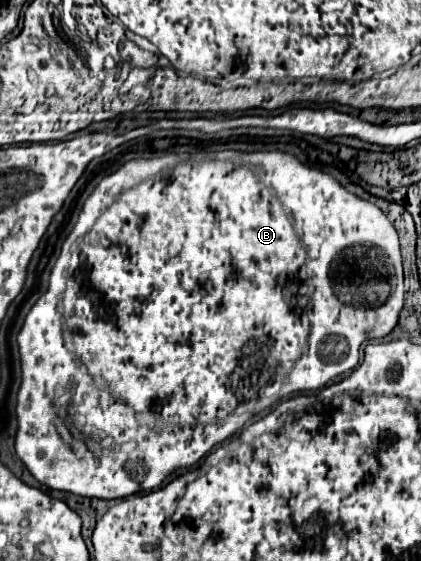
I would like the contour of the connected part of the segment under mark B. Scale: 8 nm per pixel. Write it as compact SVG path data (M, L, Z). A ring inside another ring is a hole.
M202 149L193 154L166 152L150 159L130 160L116 171L104 176L84 202L76 224L62 243L60 254L52 268L48 290L32 306L32 310L28 312L24 324L18 332L22 384L18 390L18 404L16 404L16 416L18 416L16 454L26 464L30 474L36 480L40 480L40 484L54 488L54 490L66 490L66 492L72 492L78 496L106 498L106 500L126 498L126 496L140 494L140 492L150 492L152 488L158 488L172 472L198 464L214 446L218 446L226 438L234 436L238 432L238 428L242 430L244 424L248 424L252 418L260 416L264 410L274 408L278 402L282 402L290 394L316 392L316 390L324 388L332 378L340 378L342 374L352 372L358 366L360 346L366 340L376 340L376 338L384 338L386 334L390 334L392 332L390 316L394 314L394 310L398 314L398 310L402 310L402 306L404 306L404 274L402 274L400 242L398 242L396 228L392 228L392 222L386 220L386 216L380 208L376 208L372 202L348 192L332 174L328 174L320 168L312 168L312 166L300 162L294 154L280 152L280 150L208 152L206 149ZM280 200L282 200L284 208L292 212L294 228L292 228L292 216L288 216L288 212L284 212L284 208L280 206ZM296 232L302 236L302 240L308 246L308 268L310 268L308 272L306 272L306 260L304 260L304 244L300 244L300 236L296 236ZM92 384L96 386L96 390L102 390L100 392L102 398L104 398L104 390L106 390L114 398L120 398L122 404L128 404L128 406L116 406L118 404L116 400L108 400L108 414L106 414L106 410L100 410L100 402L94 400L92 396L88 396L88 392L94 390ZM74 392L82 392L80 394L82 400L94 400L94 402L88 404L90 412L88 412L88 420L84 418L82 432L76 432L74 444L66 444L54 426L54 418L56 418L54 406L60 404L60 396L66 396L66 400L68 400L68 402L64 400L64 406L72 404Z

